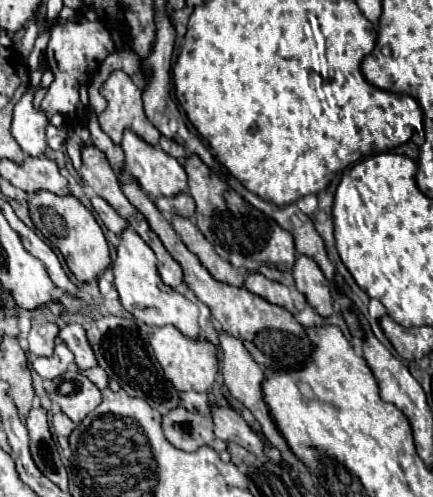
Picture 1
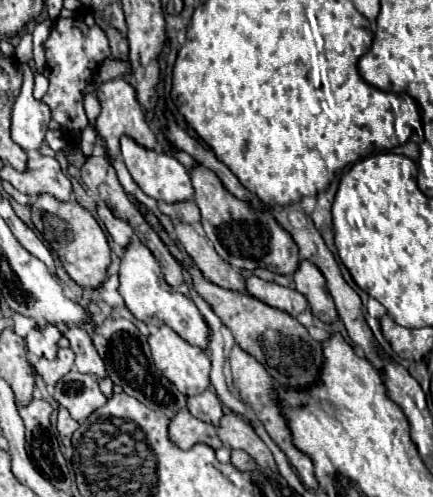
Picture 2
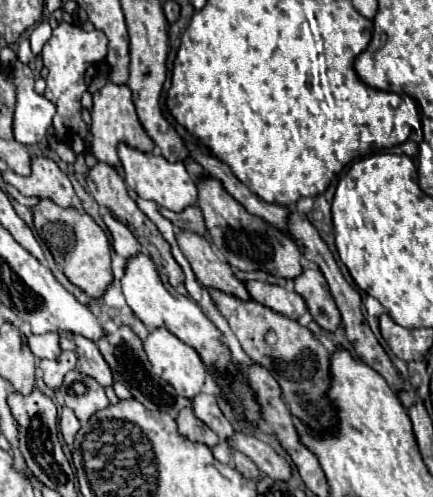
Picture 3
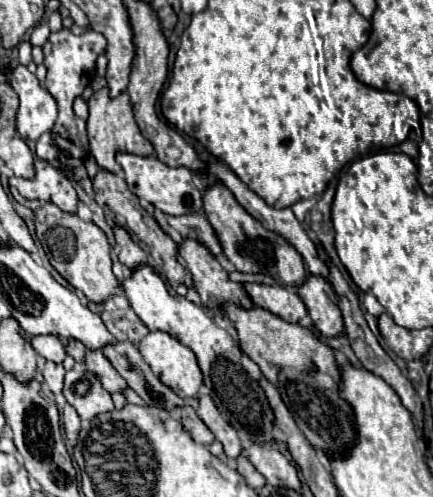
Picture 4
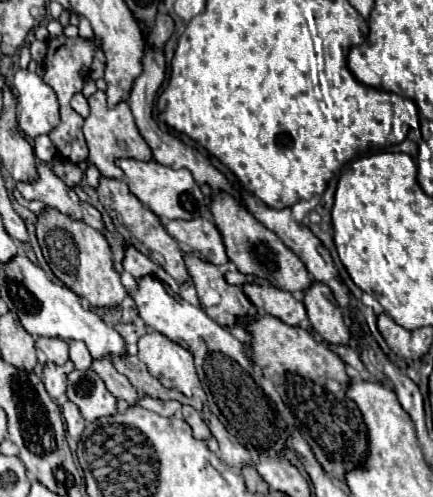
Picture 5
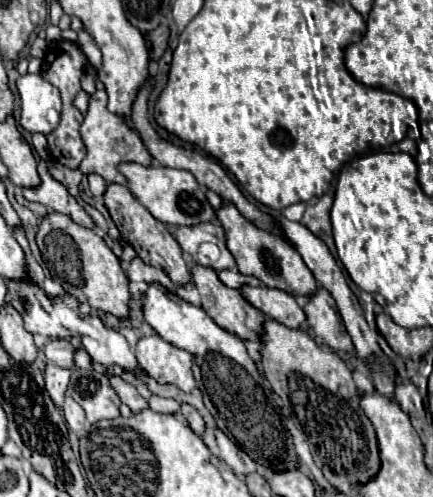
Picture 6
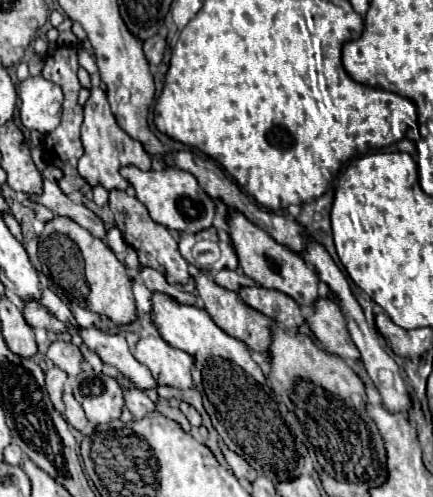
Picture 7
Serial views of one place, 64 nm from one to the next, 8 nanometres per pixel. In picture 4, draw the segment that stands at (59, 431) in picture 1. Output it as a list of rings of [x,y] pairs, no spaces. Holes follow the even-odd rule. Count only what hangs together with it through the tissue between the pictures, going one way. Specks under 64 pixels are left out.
[[[66,404],[64,410],[62,410],[62,420],[64,420],[64,430],[66,430],[66,436],[70,442],[76,442],[78,438],[78,432],[80,432],[80,418],[78,418],[78,412]]]

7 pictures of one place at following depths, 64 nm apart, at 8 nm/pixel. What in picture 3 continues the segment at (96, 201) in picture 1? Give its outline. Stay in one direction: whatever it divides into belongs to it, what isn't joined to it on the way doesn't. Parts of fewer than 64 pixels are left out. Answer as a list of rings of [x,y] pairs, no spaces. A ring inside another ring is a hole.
[[[100,208],[100,214],[102,214],[102,220],[108,226],[112,238],[114,238],[114,252],[120,254],[124,260],[132,260],[134,256],[138,256],[140,244],[138,244],[136,236],[132,236],[132,232],[122,222],[118,222],[106,208]]]

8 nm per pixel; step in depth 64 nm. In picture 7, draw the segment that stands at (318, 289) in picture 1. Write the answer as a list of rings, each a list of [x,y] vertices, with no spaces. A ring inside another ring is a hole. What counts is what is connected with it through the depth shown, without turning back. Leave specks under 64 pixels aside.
[[[320,298],[314,304],[314,314],[308,318],[308,326],[328,354],[346,360],[360,360],[360,352],[350,338],[344,314],[334,300]]]

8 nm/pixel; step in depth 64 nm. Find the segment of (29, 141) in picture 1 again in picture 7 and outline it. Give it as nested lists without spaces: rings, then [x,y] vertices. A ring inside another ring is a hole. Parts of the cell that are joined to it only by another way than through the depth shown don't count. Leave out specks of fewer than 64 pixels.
[[[30,76],[20,84],[20,120],[28,130],[52,132],[60,124],[62,88],[42,76]]]

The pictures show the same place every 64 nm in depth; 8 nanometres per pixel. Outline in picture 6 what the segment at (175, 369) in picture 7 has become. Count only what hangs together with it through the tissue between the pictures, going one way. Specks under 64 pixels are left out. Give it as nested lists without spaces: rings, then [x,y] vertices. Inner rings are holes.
[[[158,334],[138,340],[136,360],[158,384],[174,384],[184,392],[194,390],[192,354],[164,342]]]

